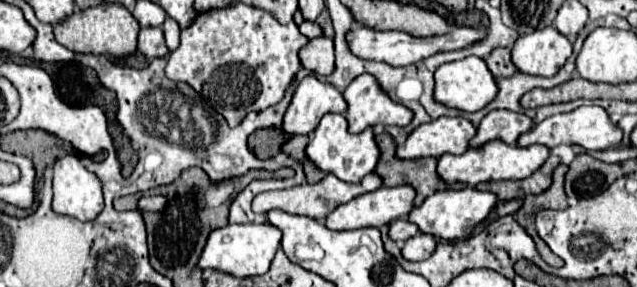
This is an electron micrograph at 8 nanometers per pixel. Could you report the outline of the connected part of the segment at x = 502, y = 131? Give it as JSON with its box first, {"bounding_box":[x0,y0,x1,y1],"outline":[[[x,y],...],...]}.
{"bounding_box":[470,110,534,148],"outline":[[[492,110],[480,122],[476,136],[470,140],[470,146],[478,148],[480,144],[486,144],[490,140],[504,140],[508,144],[514,144],[518,136],[528,132],[532,126],[534,122],[526,114],[512,110]]]}

